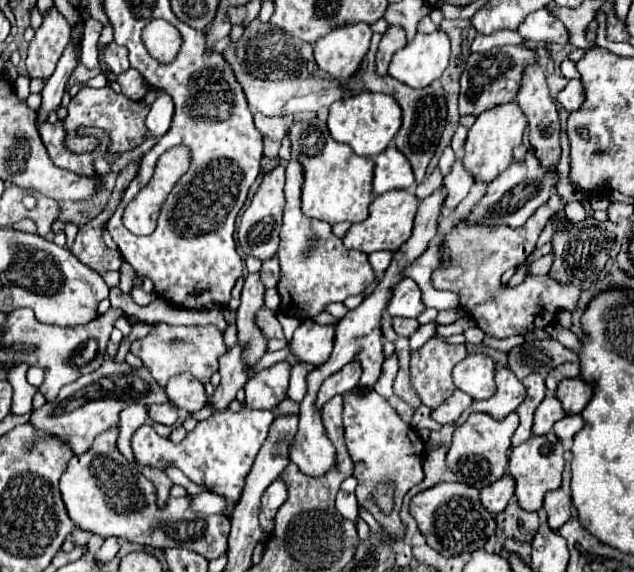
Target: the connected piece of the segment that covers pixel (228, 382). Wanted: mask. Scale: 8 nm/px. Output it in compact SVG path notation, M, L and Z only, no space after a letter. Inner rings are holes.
M235 345L231 351L227 351L219 359L219 373L221 373L221 383L207 401L207 405L211 405L215 413L229 409L229 403L235 399L237 391L243 389L243 385L249 379L249 375L245 375L245 367L241 367L241 347L239 345Z

